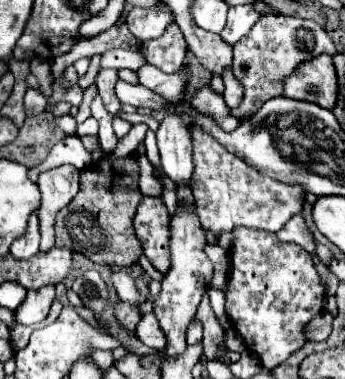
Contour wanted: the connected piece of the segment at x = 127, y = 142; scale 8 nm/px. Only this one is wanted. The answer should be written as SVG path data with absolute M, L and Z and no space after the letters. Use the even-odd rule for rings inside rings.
M136 124L136 126L132 126L132 130L130 130L122 140L118 140L118 146L116 146L114 152L116 152L118 156L130 156L130 154L136 150L136 146L144 140L146 132L148 132L148 126L146 126L146 124Z

